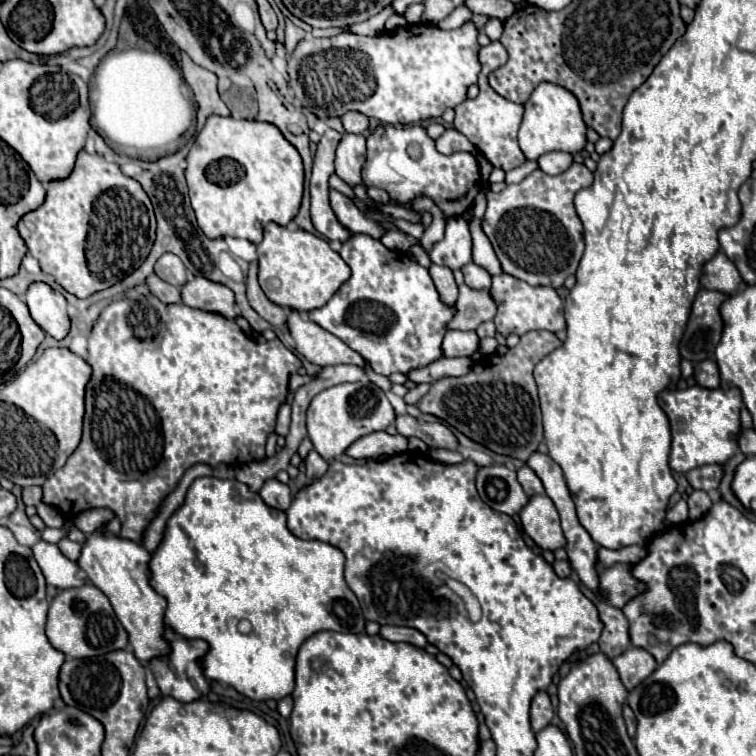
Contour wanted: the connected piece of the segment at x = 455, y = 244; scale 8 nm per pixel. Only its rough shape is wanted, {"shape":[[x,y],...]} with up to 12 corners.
{"shape":[[446,221],[446,235],[428,257],[462,269],[472,261],[468,221]]}

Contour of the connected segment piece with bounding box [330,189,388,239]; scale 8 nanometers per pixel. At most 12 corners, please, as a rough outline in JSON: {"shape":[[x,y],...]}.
{"shape":[[330,189],[330,205],[350,233],[380,239],[388,229]]}

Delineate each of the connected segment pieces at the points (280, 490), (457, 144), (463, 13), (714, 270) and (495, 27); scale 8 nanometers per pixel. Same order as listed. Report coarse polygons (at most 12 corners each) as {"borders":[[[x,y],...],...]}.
{"borders":[[[268,479],[258,495],[272,509],[290,507],[288,485]],[[446,129],[436,141],[444,155],[474,151],[474,145],[456,129]],[[458,6],[441,21],[441,28],[456,29],[472,18],[465,6]],[[718,251],[702,269],[704,289],[734,295],[742,277]],[[490,18],[484,32],[491,41],[499,40],[503,22]]]}

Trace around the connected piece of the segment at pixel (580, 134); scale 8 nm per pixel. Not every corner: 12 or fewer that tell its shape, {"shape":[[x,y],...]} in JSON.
{"shape":[[540,83],[518,143],[528,161],[582,153],[586,123],[568,89]]}

